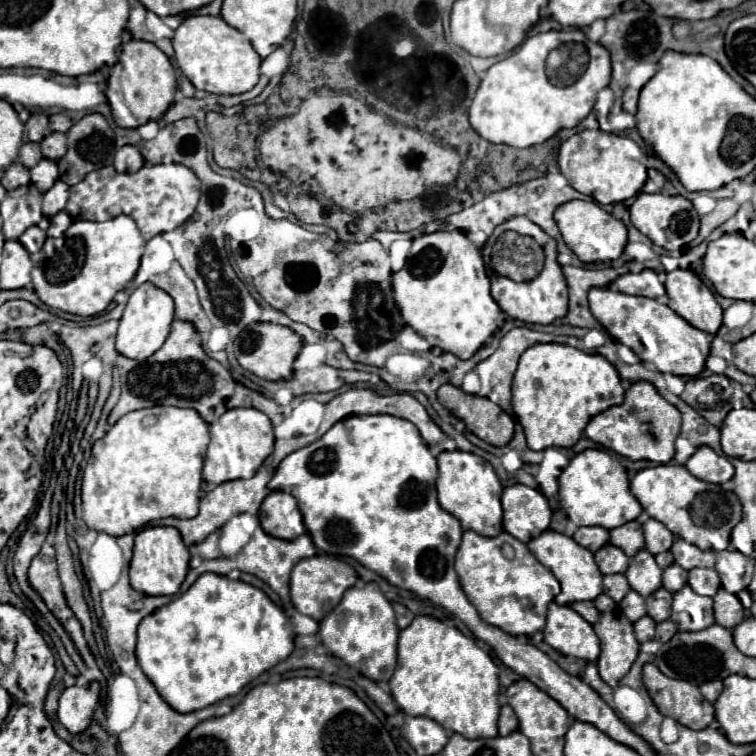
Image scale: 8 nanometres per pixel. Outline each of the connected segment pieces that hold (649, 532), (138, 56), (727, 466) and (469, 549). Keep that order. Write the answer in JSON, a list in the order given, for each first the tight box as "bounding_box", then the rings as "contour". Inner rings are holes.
[{"bounding_box":[644,519,674,555],"contour":[[[648,519],[644,525],[644,539],[646,539],[646,549],[652,553],[652,555],[658,555],[658,553],[664,553],[672,547],[674,543],[674,535],[656,519]]]},{"bounding_box":[105,39,176,127],"contour":[[[132,39],[118,49],[118,61],[107,80],[105,95],[118,127],[140,127],[150,119],[160,119],[176,93],[176,71],[170,59],[148,41]],[[138,105],[138,107],[136,107]]]},{"bounding_box":[686,447,734,483],"contour":[[[698,447],[696,453],[688,459],[686,467],[694,477],[710,483],[724,483],[734,475],[732,463],[724,455],[714,453],[710,447]]]},{"bounding_box":[456,531,560,637],"contour":[[[464,531],[456,553],[456,573],[468,601],[476,607],[478,615],[486,623],[500,627],[514,637],[530,637],[544,629],[548,603],[560,593],[560,583],[556,577],[552,577],[552,571],[544,569],[530,549],[506,531],[496,537]]]}]

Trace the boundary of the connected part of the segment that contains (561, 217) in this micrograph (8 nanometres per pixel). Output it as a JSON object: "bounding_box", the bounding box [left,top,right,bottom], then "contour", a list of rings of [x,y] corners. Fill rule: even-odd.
{"bounding_box":[554,201,628,263],"contour":[[[568,201],[560,205],[554,213],[560,233],[566,245],[578,255],[582,263],[596,263],[596,261],[614,261],[624,253],[628,243],[626,225],[620,219],[614,219],[610,213],[600,209],[594,201]]]}

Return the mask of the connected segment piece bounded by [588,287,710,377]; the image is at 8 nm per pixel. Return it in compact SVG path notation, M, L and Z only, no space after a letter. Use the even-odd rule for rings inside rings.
M610 287L590 289L588 301L590 311L600 321L600 325L618 343L630 347L640 357L640 361L656 367L662 373L682 377L698 377L704 371L706 357L710 355L710 337L676 315L668 305L662 305L656 299L612 291Z

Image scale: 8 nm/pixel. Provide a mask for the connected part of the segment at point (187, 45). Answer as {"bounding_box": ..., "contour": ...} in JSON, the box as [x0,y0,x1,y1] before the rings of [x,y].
{"bounding_box":[172,15,260,95],"contour":[[[190,15],[174,31],[172,37],[176,63],[182,73],[192,81],[196,89],[204,89],[216,95],[238,95],[250,91],[260,77],[260,55],[252,43],[222,17],[212,15]]]}

